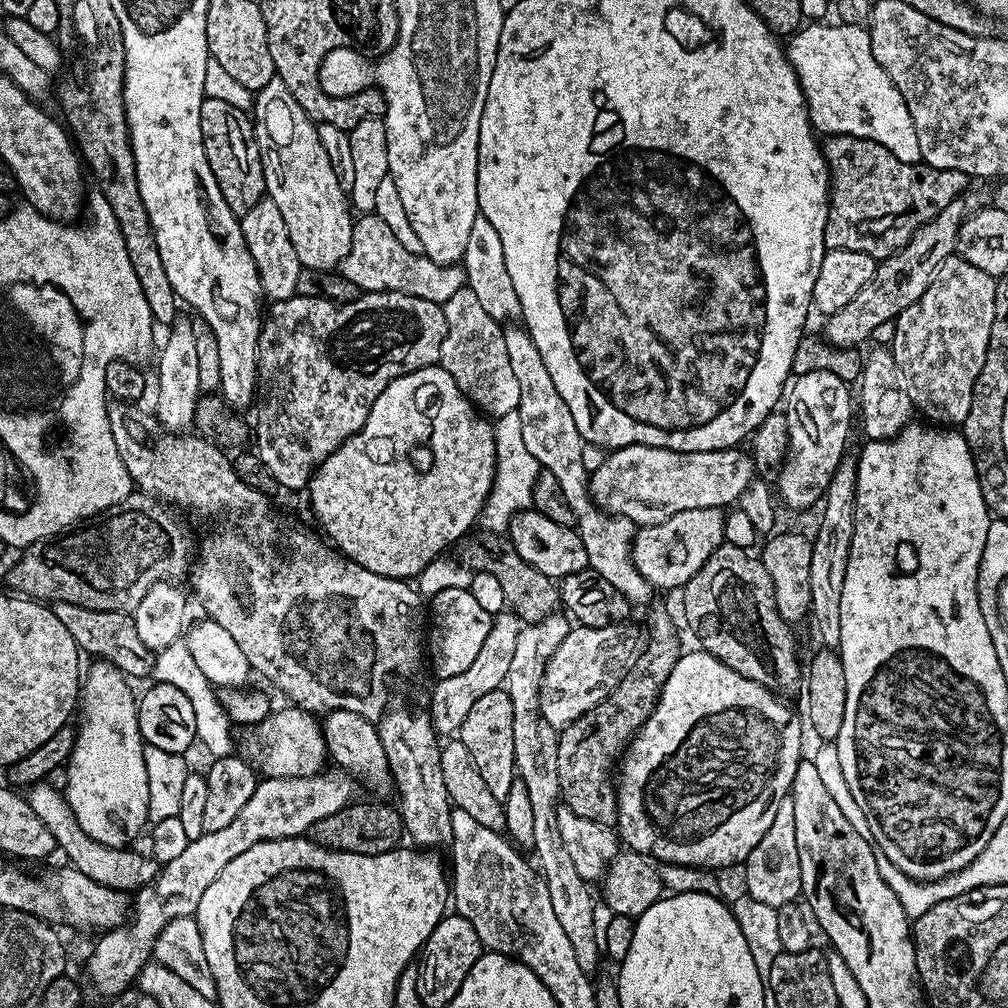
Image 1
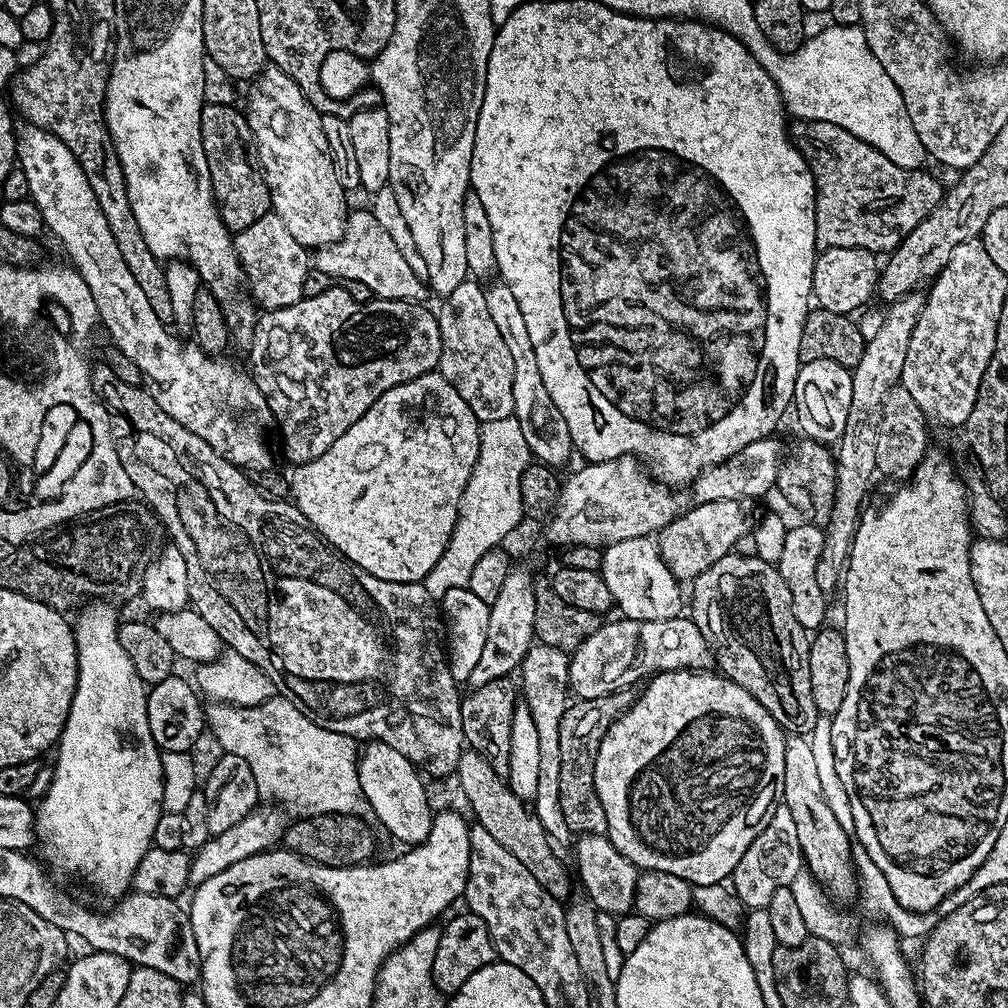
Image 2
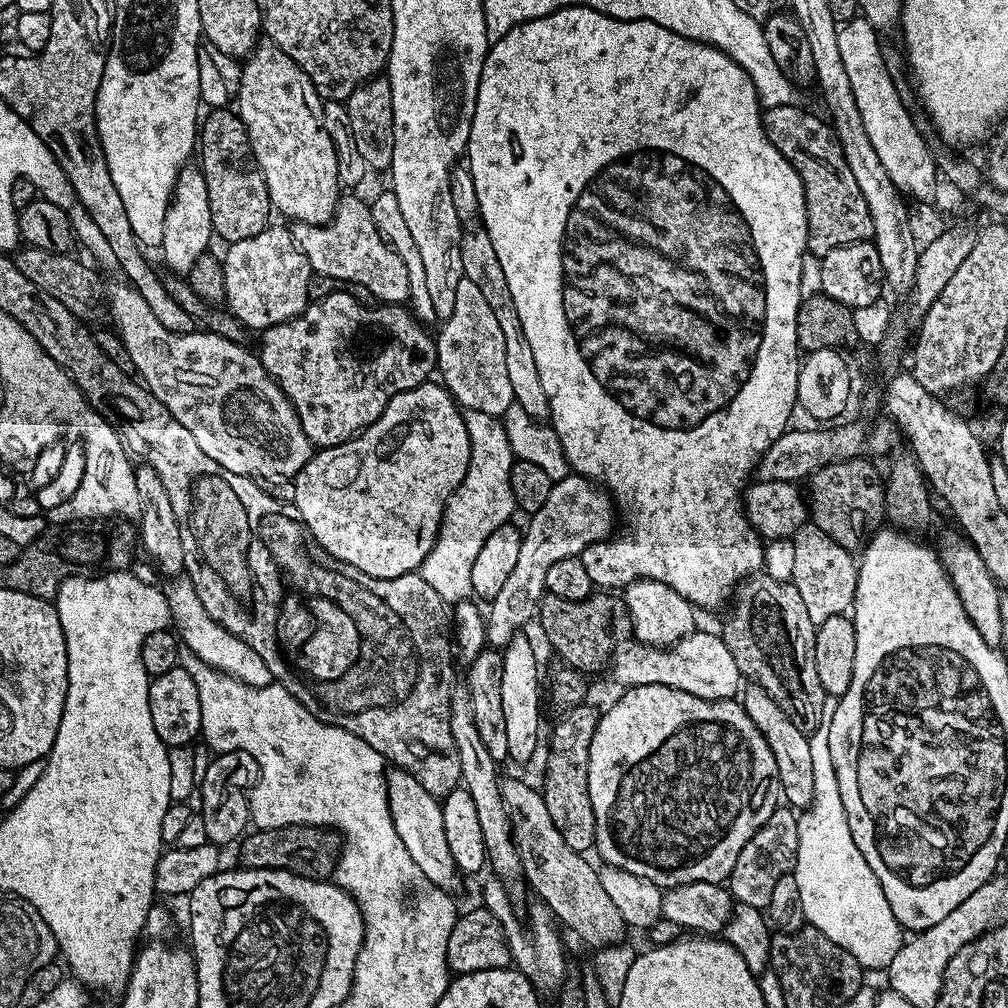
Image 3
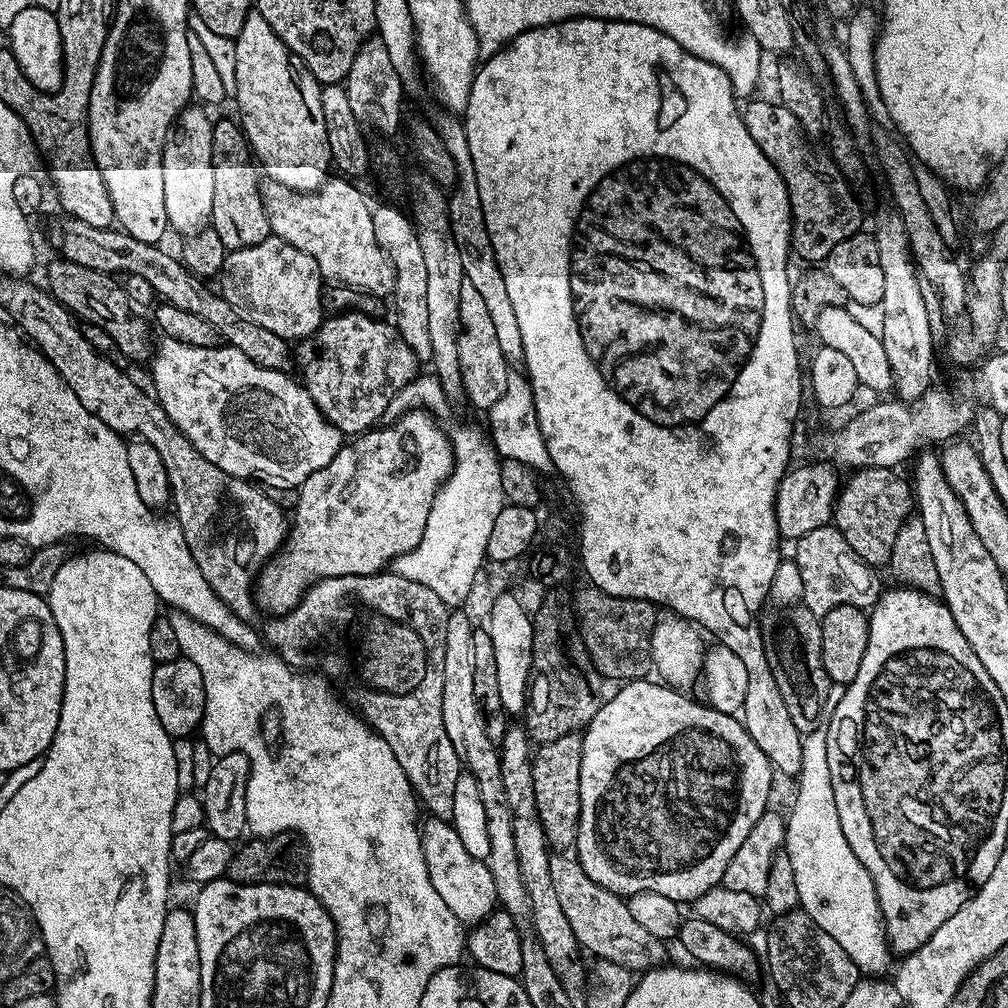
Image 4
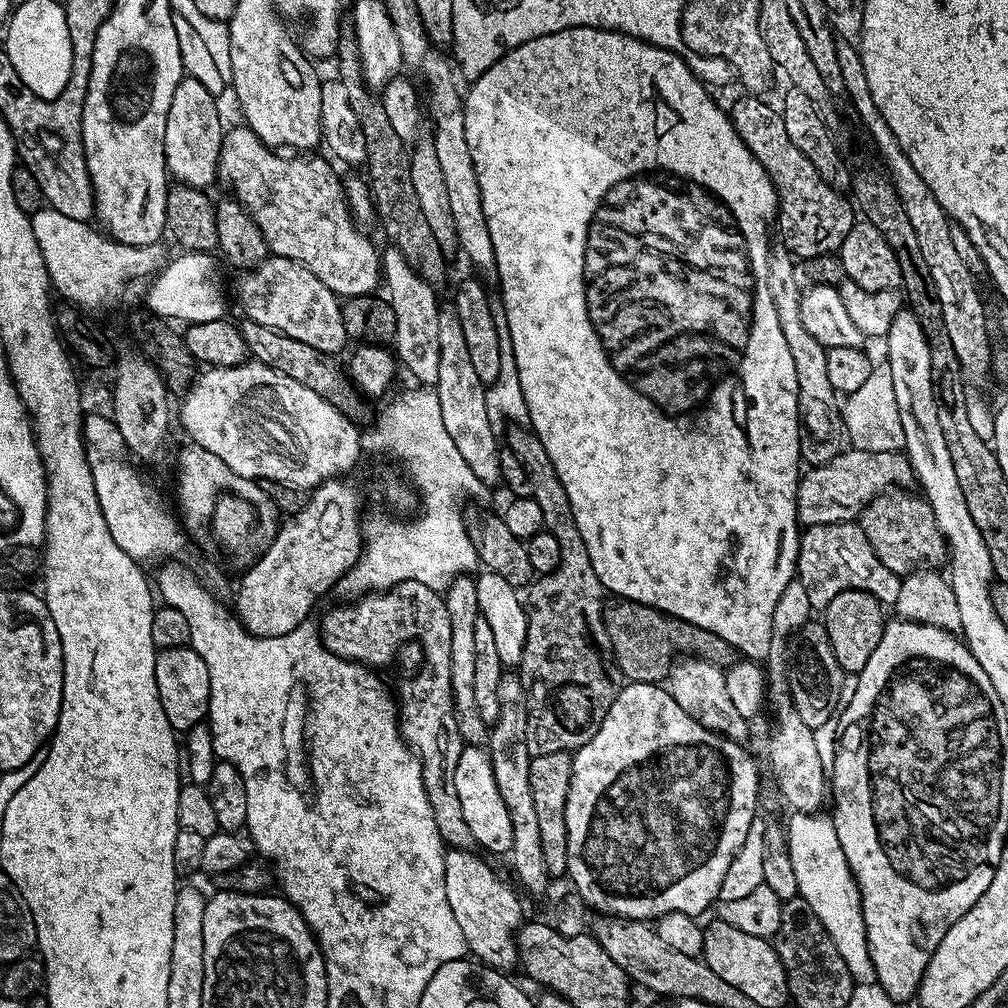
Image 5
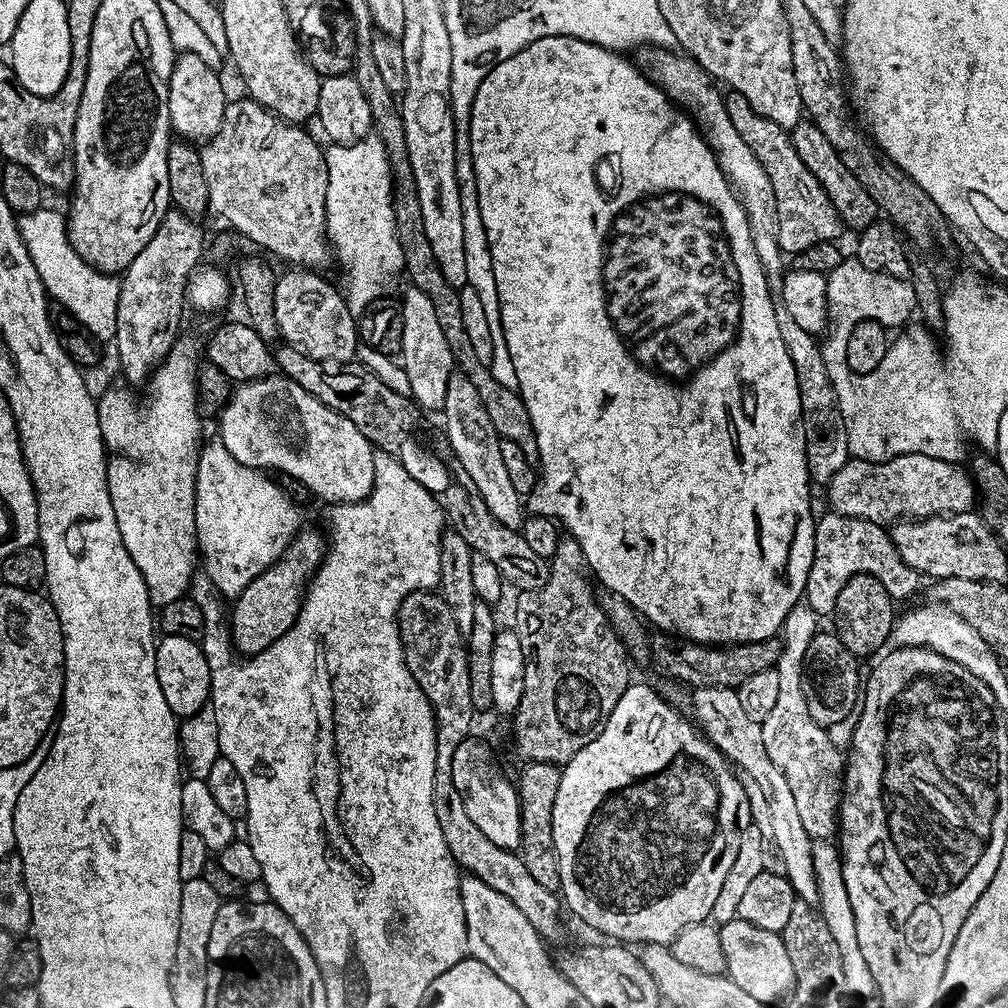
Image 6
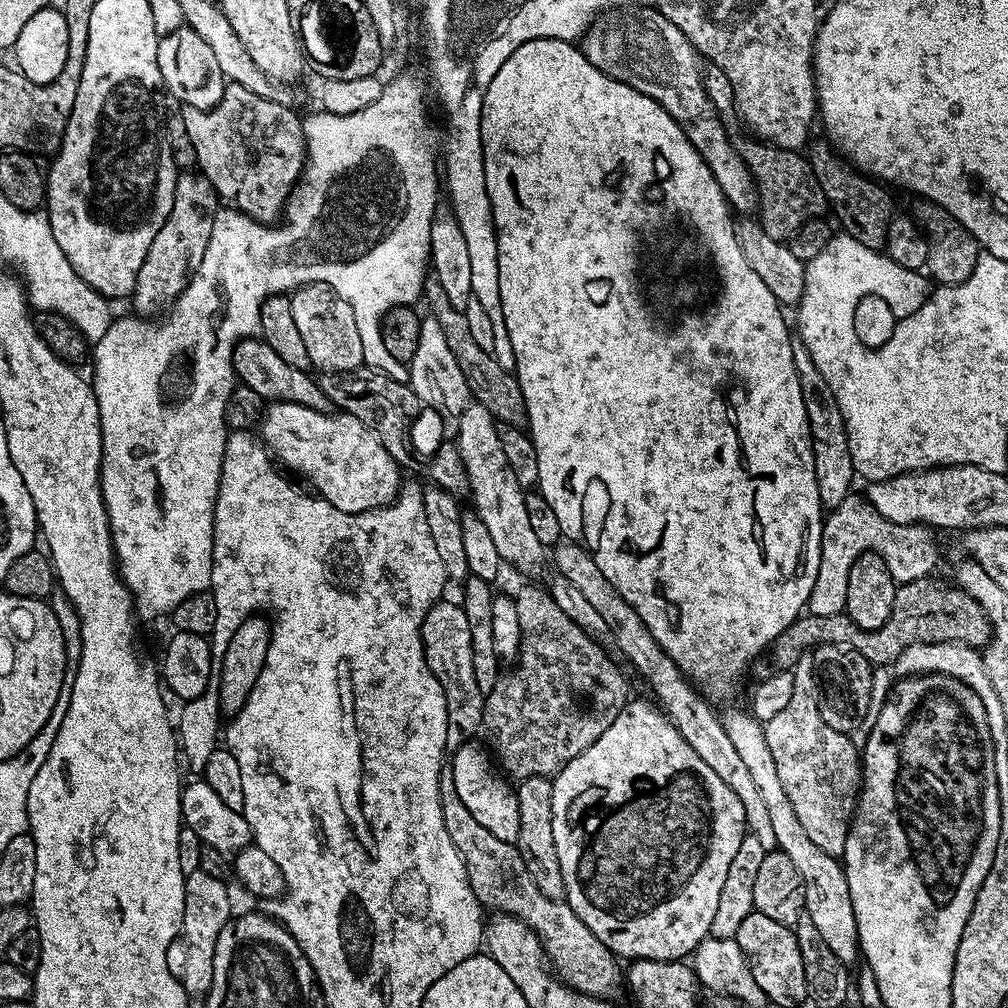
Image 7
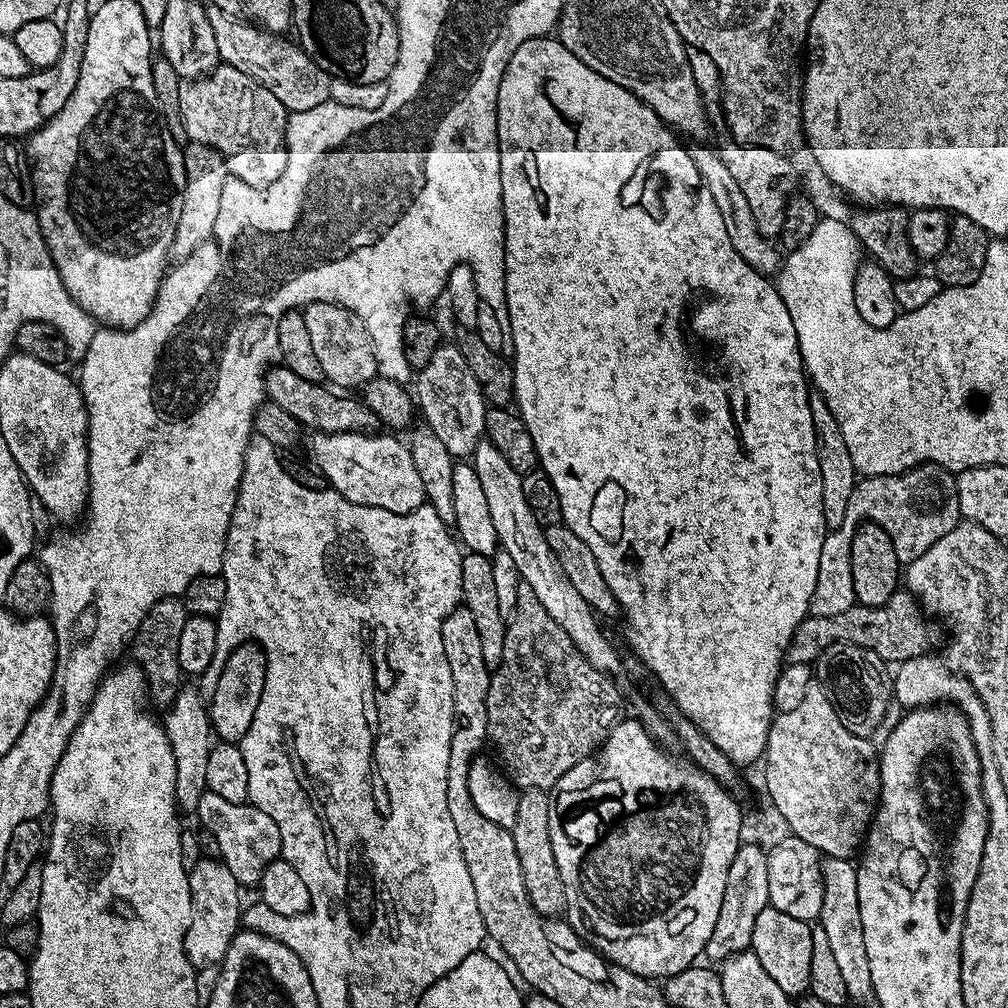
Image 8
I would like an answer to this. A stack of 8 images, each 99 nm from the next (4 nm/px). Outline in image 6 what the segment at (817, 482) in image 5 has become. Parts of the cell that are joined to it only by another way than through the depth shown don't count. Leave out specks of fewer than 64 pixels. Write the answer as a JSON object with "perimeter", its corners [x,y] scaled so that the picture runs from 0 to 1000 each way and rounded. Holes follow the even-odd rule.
{"perimeter":[[[895,450],[891,454],[883,454],[870,460],[862,456],[843,454],[839,462],[835,462],[835,466],[831,466],[831,470],[827,470],[827,474],[819,482],[820,503],[836,512],[855,514],[874,522],[898,514],[917,516],[921,512],[949,512],[952,508],[961,507],[970,496],[967,476],[957,465],[955,468],[952,462],[951,459],[923,454],[919,450]]]}

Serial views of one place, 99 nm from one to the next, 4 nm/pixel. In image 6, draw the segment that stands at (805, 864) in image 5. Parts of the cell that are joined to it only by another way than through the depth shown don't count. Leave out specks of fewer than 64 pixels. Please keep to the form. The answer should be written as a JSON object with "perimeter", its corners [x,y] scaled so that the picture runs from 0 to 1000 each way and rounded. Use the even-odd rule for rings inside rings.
{"perimeter":[[[810,835],[806,839],[806,850],[808,851],[808,867],[813,888],[812,904],[819,915],[819,919],[823,919],[823,928],[827,930],[831,943],[835,946],[837,984],[840,987],[850,988],[853,992],[866,991],[869,988],[867,966],[863,966],[863,958],[859,958],[859,950],[855,947],[855,941],[851,936],[851,922],[847,919],[847,899],[843,899],[843,891],[839,887],[839,875],[835,871],[833,846],[824,836]]]}

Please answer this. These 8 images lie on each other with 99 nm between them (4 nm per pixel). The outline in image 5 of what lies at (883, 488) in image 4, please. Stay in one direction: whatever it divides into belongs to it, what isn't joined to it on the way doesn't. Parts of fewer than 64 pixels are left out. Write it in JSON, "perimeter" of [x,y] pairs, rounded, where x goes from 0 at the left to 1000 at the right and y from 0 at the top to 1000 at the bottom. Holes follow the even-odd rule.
{"perimeter":[[[890,482],[869,492],[853,507],[851,519],[859,530],[859,538],[863,538],[879,565],[900,569],[910,562],[938,559],[938,537],[931,526],[925,503],[916,491],[908,491],[904,492],[901,486]]]}

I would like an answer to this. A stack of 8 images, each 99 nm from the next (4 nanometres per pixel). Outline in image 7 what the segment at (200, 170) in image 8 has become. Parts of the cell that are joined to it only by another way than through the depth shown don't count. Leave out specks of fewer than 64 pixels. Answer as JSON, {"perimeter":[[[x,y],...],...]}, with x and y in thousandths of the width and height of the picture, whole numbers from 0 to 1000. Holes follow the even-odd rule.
{"perimeter":[[[190,169],[180,170],[175,177],[173,204],[165,220],[161,220],[161,228],[157,228],[145,252],[145,260],[141,260],[141,268],[137,268],[135,273],[129,301],[140,314],[151,315],[162,311],[181,292],[184,282],[196,268],[200,252],[204,252],[215,209],[216,195],[205,176]]]}

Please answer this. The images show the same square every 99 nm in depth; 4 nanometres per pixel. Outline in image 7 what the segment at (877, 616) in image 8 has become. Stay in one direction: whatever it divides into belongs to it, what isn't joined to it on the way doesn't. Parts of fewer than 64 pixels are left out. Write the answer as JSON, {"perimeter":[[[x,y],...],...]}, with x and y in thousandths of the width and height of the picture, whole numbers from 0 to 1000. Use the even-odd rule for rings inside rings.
{"perimeter":[[[922,569],[907,577],[899,577],[890,582],[887,589],[887,601],[883,605],[883,613],[873,623],[860,627],[855,625],[837,607],[831,609],[794,610],[788,618],[780,621],[772,633],[757,651],[750,654],[744,667],[751,676],[759,675],[775,665],[785,665],[791,657],[812,641],[816,639],[835,639],[838,643],[851,645],[861,658],[866,661],[884,660],[886,655],[899,645],[899,641],[910,637],[950,637],[961,639],[963,643],[972,645],[984,633],[984,622],[970,597],[947,578],[928,575],[928,570]]]}

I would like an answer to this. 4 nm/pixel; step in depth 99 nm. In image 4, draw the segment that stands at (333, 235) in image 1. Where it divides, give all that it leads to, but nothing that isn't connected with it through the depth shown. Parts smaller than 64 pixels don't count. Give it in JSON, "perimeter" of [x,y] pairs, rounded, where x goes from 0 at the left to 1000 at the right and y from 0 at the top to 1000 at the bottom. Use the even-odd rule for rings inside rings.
{"perimeter":[[[253,10],[246,13],[244,22],[240,22],[240,30],[234,35],[234,49],[232,50],[232,81],[234,82],[234,94],[232,102],[238,106],[237,122],[242,128],[243,135],[246,136],[246,144],[250,146],[253,158],[260,164],[261,170],[266,170],[265,178],[267,180],[284,185],[293,190],[313,190],[326,178],[327,164],[329,163],[329,150],[327,149],[327,141],[323,137],[323,117],[319,117],[319,97],[317,96],[318,82],[312,77],[309,67],[302,63],[300,58],[293,56],[288,49],[280,42],[280,38],[276,38],[276,34],[272,34],[272,30],[268,30],[268,22],[264,22],[264,18],[260,18],[260,14]]]}

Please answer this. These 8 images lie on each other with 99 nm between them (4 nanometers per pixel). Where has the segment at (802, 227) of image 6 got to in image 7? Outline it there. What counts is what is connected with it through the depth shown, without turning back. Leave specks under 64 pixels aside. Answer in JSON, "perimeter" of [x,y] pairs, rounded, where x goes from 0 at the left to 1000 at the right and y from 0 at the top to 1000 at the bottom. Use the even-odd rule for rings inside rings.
{"perimeter":[[[703,63],[697,68],[697,73],[700,93],[712,117],[718,122],[718,128],[728,149],[736,157],[736,161],[740,163],[746,178],[750,181],[752,220],[756,228],[764,232],[764,236],[775,240],[781,239],[789,234],[791,228],[802,218],[816,215],[819,210],[817,193],[806,175],[801,158],[793,150],[781,151],[771,143],[751,139],[743,134],[736,126],[734,114],[730,112],[730,98],[724,85],[724,77],[720,77],[720,73],[716,73],[713,65],[707,63]]]}

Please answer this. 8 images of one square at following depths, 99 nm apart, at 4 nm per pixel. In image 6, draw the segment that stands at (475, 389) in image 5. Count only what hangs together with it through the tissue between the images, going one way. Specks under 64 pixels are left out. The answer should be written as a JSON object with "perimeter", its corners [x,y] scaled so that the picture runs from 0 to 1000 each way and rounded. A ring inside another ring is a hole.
{"perimeter":[[[449,371],[444,377],[438,412],[438,425],[443,430],[448,448],[459,462],[462,462],[466,473],[470,474],[470,479],[485,502],[487,510],[502,523],[515,525],[522,512],[518,494],[514,486],[510,486],[506,470],[498,458],[498,434],[490,427],[490,419],[486,419],[486,411],[482,411],[482,403],[478,403],[478,395],[474,395],[474,387],[470,387],[470,379],[466,379],[466,375],[458,371]]]}

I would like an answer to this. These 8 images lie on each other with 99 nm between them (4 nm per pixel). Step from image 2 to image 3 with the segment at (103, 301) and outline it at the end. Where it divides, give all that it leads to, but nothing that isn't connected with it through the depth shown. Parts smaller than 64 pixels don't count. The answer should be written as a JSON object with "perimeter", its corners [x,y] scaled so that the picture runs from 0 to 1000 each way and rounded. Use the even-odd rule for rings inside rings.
{"perimeter":[[[126,280],[115,282],[112,286],[110,284],[105,294],[106,302],[108,308],[111,309],[111,317],[115,320],[112,321],[114,328],[119,330],[121,339],[129,351],[132,366],[136,370],[140,369],[138,372],[141,374],[143,384],[153,391],[153,395],[157,395],[157,399],[161,399],[161,403],[165,403],[165,407],[169,407],[169,411],[173,415],[177,415],[177,419],[181,419],[181,423],[185,423],[185,427],[188,427],[188,431],[192,431],[192,438],[196,438],[196,442],[200,442],[200,447],[203,450],[208,450],[208,454],[212,454],[212,458],[216,458],[216,462],[220,462],[232,470],[240,470],[241,472],[251,474],[257,473],[259,477],[269,478],[293,474],[302,465],[304,458],[310,455],[312,441],[306,438],[304,431],[300,427],[294,404],[287,399],[277,381],[271,377],[270,372],[260,363],[257,352],[253,348],[245,349],[241,340],[226,338],[224,334],[218,334],[216,331],[205,327],[195,327],[193,329],[170,329],[165,327],[165,323],[161,323],[161,319],[157,319],[157,315],[153,315],[153,311],[149,309],[149,304],[145,304],[141,292],[137,292],[137,288]]]}

